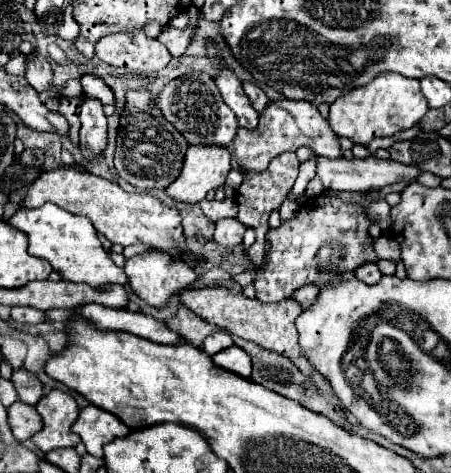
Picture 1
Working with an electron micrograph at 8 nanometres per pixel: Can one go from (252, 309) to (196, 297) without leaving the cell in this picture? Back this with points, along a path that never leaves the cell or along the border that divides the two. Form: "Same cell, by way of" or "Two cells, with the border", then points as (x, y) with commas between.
Same cell, by way of (243, 309)

